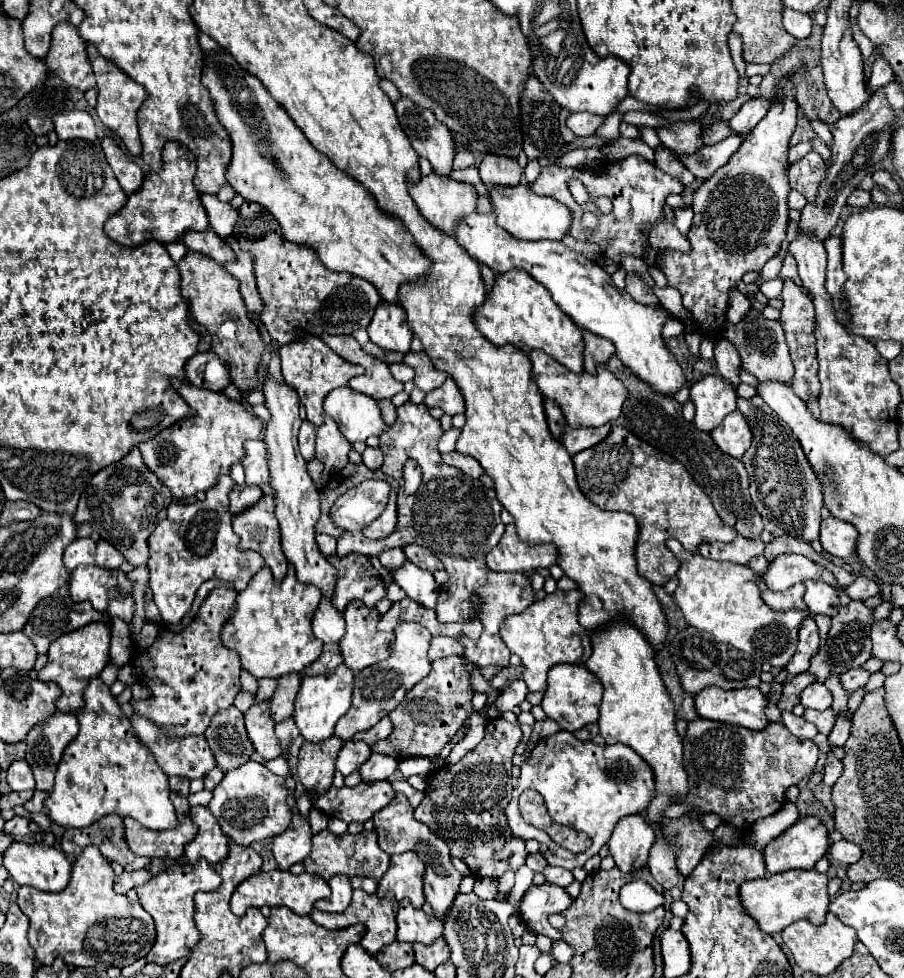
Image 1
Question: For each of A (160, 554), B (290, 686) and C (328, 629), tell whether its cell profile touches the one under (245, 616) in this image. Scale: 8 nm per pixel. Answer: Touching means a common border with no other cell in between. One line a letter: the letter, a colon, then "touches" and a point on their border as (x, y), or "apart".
A: touches (250, 578)
B: touches (289, 672)
C: touches (311, 623)

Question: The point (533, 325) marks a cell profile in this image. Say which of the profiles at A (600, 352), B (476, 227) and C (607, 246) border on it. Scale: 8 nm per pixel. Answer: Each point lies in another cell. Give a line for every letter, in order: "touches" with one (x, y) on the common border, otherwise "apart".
A: touches (582, 349)
B: touches (548, 293)
C: apart

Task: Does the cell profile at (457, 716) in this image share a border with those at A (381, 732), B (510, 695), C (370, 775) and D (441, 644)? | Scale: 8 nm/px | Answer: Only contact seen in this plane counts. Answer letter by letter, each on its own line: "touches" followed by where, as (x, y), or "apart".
A: touches (389, 733)
B: apart
C: touches (386, 754)
D: touches (447, 656)

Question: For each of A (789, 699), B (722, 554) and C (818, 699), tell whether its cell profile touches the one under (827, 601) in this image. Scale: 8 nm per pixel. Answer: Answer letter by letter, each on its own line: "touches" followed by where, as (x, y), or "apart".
A: apart
B: apart
C: apart

